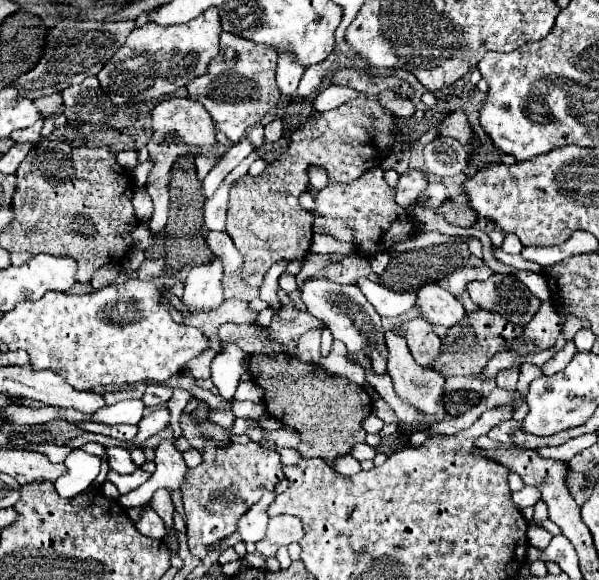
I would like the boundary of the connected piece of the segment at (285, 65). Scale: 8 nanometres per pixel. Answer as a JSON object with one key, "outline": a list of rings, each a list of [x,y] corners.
{"outline":[[[281,49],[279,61],[277,61],[277,85],[279,85],[279,91],[285,97],[289,97],[291,101],[297,99],[295,91],[303,77],[303,71],[305,71],[305,67],[297,65],[297,61],[293,61],[293,53],[289,53],[289,49]]]}

